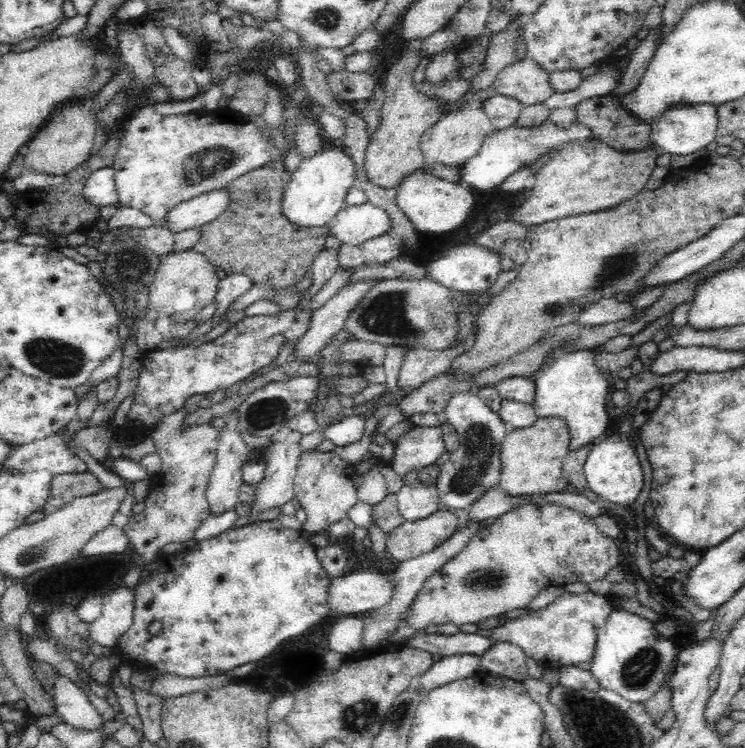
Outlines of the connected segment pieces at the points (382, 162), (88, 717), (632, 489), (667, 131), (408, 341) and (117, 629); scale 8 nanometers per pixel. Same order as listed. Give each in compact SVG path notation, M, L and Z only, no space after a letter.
M412 41L402 52L398 62L388 68L382 78L385 100L382 103L380 128L370 138L364 156L366 176L381 188L398 187L400 181L411 172L423 168L425 160L420 150L420 140L424 133L446 115L447 102L437 96L426 96L415 86L424 62L418 47Z
M59 675L52 697L55 712L64 723L84 731L95 731L103 727L104 719L96 711L96 707L90 703L82 689L68 678Z
M615 433L594 442L592 448L588 450L583 468L587 478L587 486L600 498L614 502L614 504L620 504L620 506L632 504L644 486L644 472L638 461L636 449L632 447L628 436L629 433Z
M680 103L667 108L666 112L658 120L654 120L651 126L651 143L660 155L670 153L684 156L684 154L701 150L716 140L719 124L716 108L717 105L688 103Z
M395 278L378 280L360 299L343 324L354 339L432 350L450 348L458 335L458 314L449 297L450 290L439 282Z
M130 588L110 590L103 598L102 615L89 624L91 642L114 648L134 619L135 593Z

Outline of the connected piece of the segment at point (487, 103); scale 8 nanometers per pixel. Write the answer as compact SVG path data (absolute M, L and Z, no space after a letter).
M494 95L482 102L482 110L496 131L513 126L523 107L518 100L503 95Z

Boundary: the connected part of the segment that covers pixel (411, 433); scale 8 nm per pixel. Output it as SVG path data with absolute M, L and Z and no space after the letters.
M415 425L393 443L394 454L387 462L403 477L412 469L420 470L436 460L445 452L445 440L441 426L428 427Z

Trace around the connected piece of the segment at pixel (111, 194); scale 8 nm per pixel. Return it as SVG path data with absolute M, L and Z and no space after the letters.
M112 167L98 168L87 178L83 189L84 200L102 208L119 205L118 189L116 189L115 170Z

